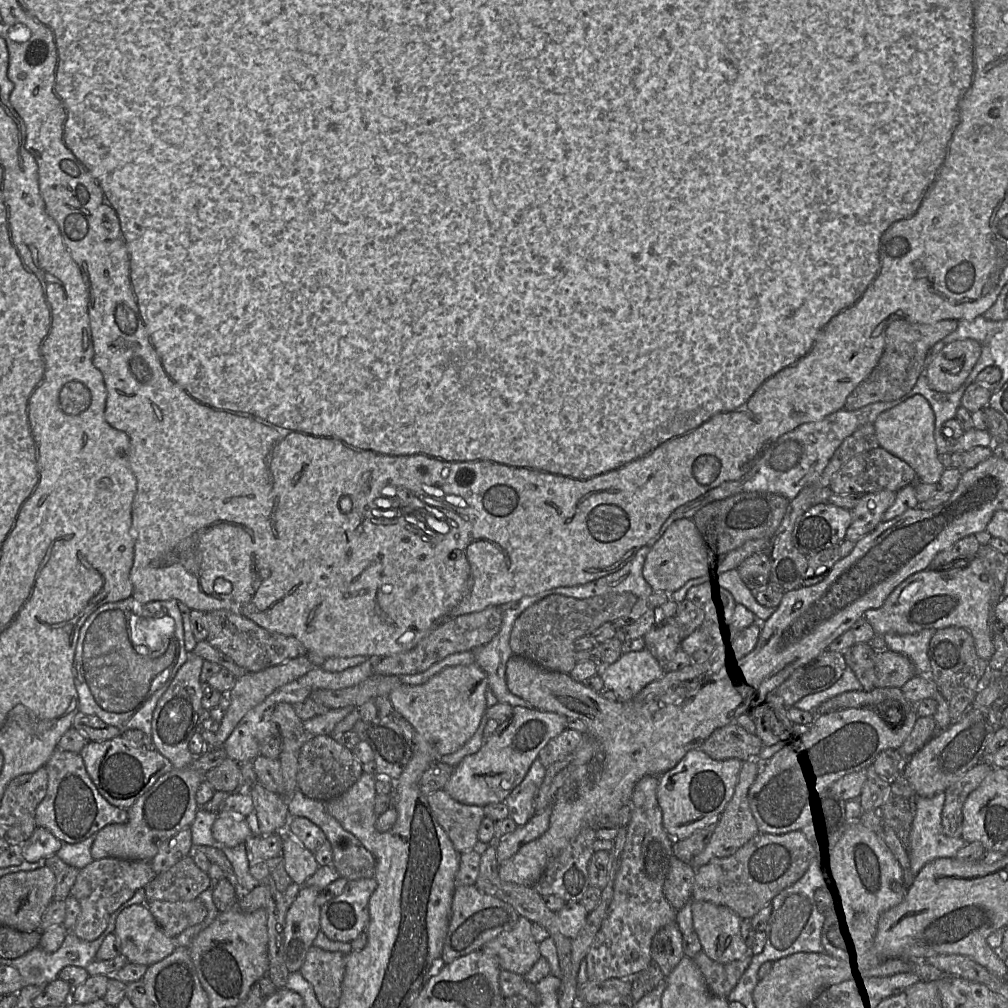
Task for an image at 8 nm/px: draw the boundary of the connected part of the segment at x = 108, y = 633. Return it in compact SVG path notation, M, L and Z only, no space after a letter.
M132 596L96 609L80 628L74 657L79 711L94 715L122 733L138 729L152 736L153 712L190 654L185 649L183 617L175 599L141 603Z

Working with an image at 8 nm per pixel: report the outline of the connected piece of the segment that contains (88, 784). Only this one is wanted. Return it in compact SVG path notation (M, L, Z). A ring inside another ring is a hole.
M56 748L45 765L48 774L46 795L36 809L35 822L62 842L76 844L96 834L106 825L125 823L128 811L110 804L89 776L80 753Z

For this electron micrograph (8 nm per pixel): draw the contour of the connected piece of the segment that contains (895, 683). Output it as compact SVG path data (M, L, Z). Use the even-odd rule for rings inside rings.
M890 650L876 651L874 656L876 687L900 688L917 675L913 663L904 655Z

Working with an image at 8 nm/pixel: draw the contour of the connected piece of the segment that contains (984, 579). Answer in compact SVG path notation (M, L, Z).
M975 556L968 565L951 569L926 569L903 581L877 609L869 609L864 617L876 635L916 634L926 629L951 626L964 628L974 638L977 655L989 661L995 648L989 628L989 612L994 603L995 579L987 561Z

